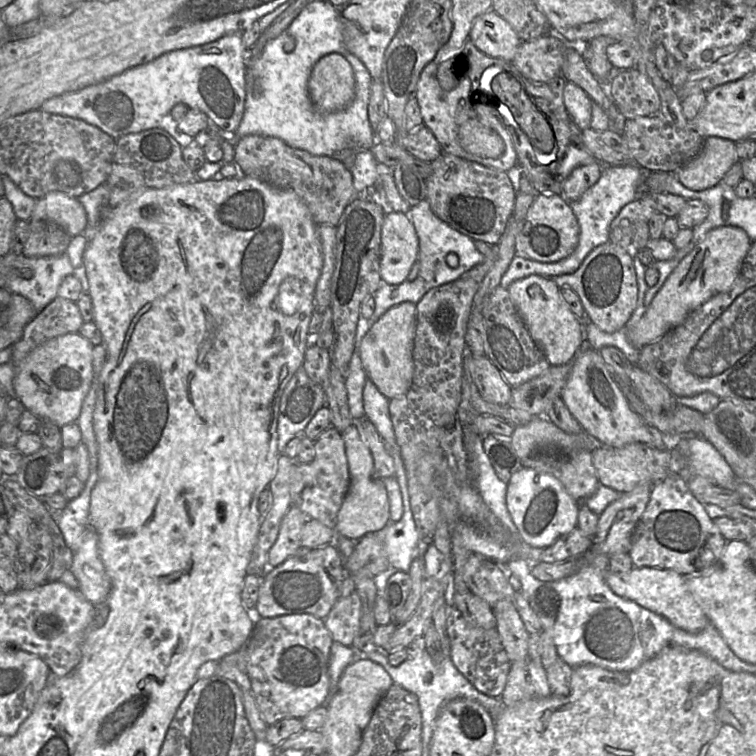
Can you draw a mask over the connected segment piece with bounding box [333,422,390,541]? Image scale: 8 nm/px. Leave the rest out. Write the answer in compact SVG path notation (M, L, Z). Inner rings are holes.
M357 423L351 424L342 434L348 467L350 486L334 522L335 532L353 541L373 534L390 523L390 504L383 479L375 474L372 454L360 436Z

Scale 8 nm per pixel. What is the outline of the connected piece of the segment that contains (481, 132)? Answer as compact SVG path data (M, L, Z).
M475 119L460 125L458 140L466 150L484 158L498 158L504 151L501 137Z

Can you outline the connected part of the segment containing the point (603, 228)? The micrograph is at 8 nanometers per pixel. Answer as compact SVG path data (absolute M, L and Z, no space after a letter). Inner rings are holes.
M603 165L597 183L589 188L579 200L569 202L580 228L579 242L574 252L568 257L552 263L534 261L517 254L502 276L500 285L507 289L512 282L530 275L556 277L573 274L577 271L594 248L609 242L610 224L621 209L639 196L650 196L643 193L643 172L645 171L638 165Z

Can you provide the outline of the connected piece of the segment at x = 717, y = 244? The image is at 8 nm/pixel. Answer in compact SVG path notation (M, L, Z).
M720 226L710 230L665 281L642 318L627 331L629 342L641 350L684 322L687 316L713 296L729 291L739 276L752 240L742 228Z

